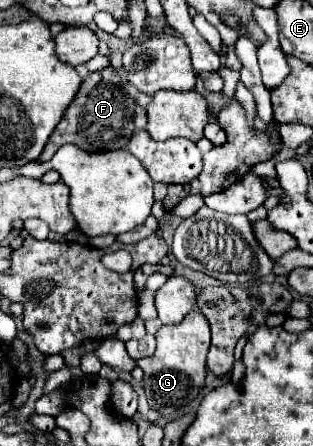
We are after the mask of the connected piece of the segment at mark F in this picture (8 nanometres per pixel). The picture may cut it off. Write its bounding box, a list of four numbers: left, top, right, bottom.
[39,65,137,161]

